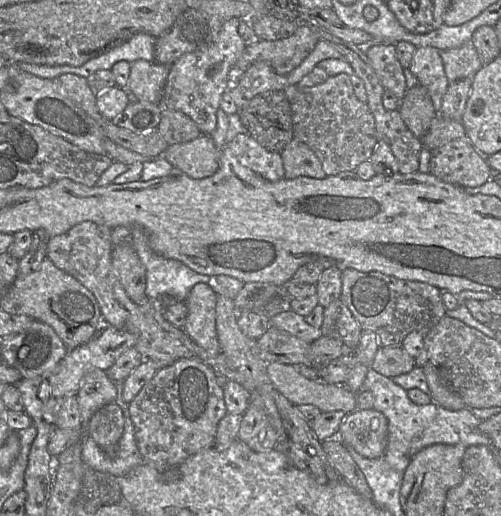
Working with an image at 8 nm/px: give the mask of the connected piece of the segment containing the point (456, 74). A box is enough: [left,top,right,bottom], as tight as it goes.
[439,40,485,83]

